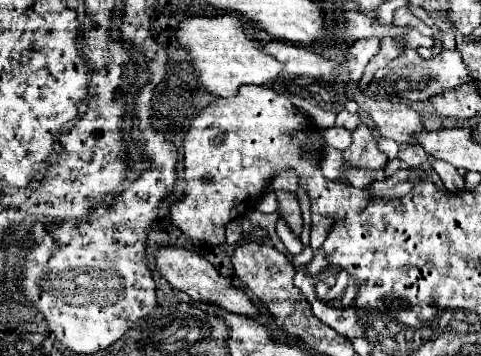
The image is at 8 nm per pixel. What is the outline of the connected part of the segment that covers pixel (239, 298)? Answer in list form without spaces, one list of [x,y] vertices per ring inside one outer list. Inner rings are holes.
[[[162,247],[156,251],[156,269],[168,279],[168,283],[190,295],[192,301],[204,301],[204,303],[214,303],[220,309],[228,311],[228,313],[236,313],[236,315],[244,315],[244,317],[256,317],[260,315],[258,307],[250,301],[250,297],[246,295],[244,289],[238,289],[232,285],[230,279],[222,277],[216,267],[198,251],[188,251],[188,249],[176,249],[176,247]]]

